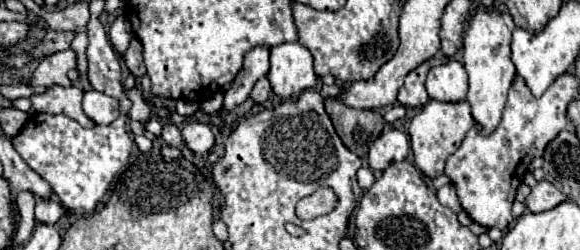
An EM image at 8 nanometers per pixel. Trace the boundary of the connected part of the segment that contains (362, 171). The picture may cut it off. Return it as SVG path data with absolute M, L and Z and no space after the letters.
M359 168L357 170L357 180L359 180L359 186L363 190L369 190L373 186L373 182L375 182L375 176L373 176L373 172L369 168Z

